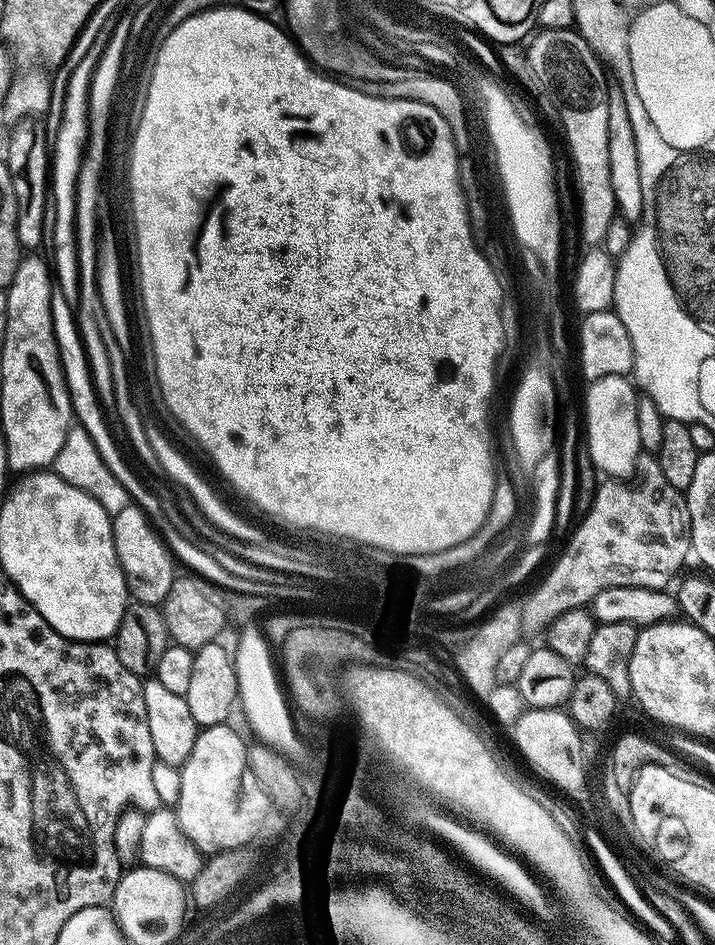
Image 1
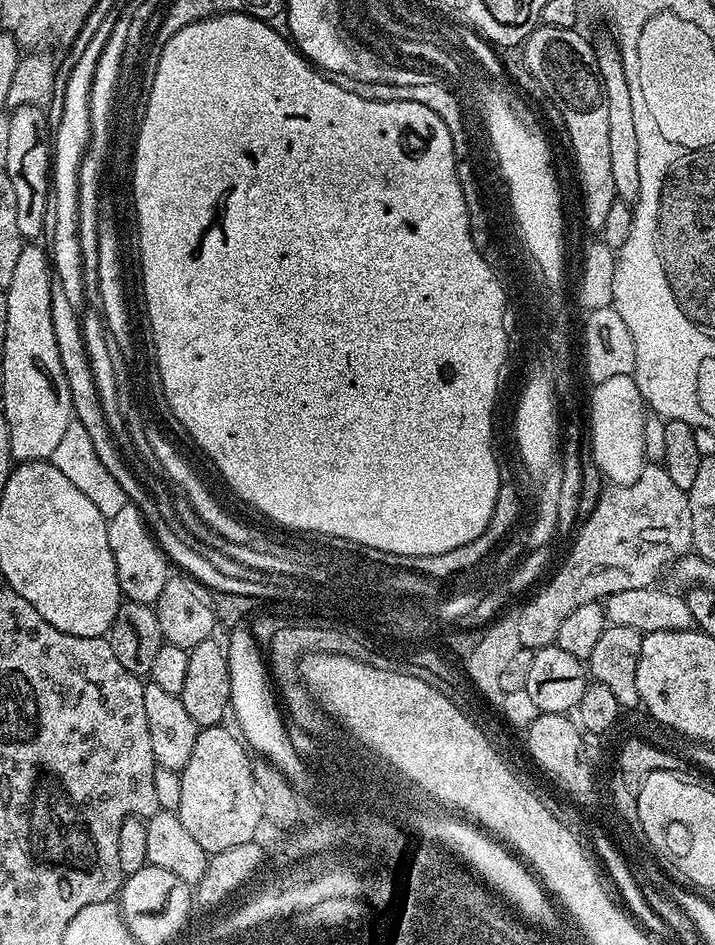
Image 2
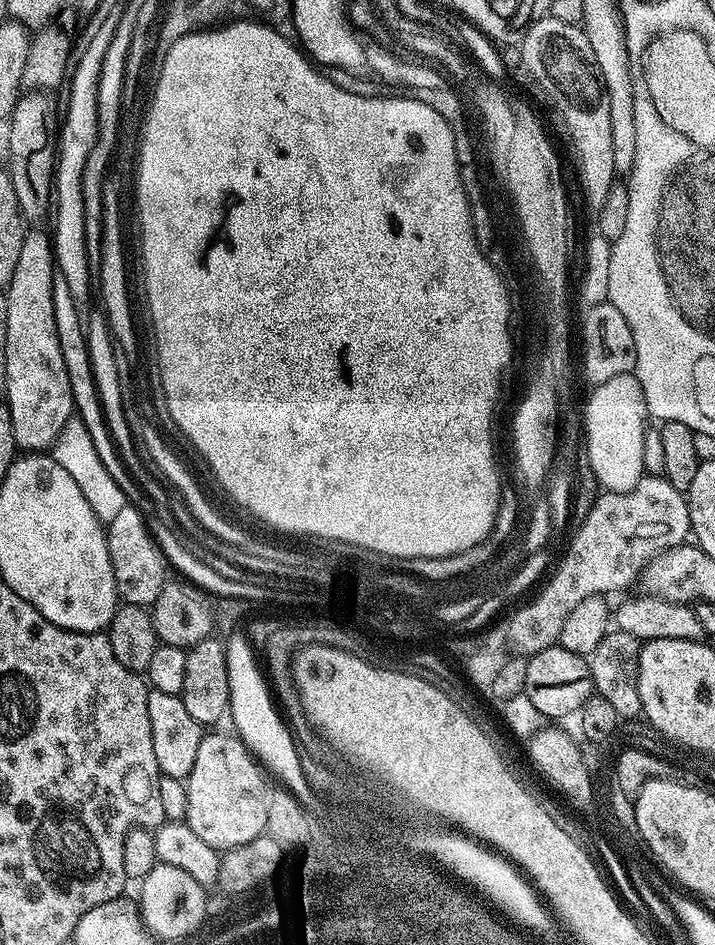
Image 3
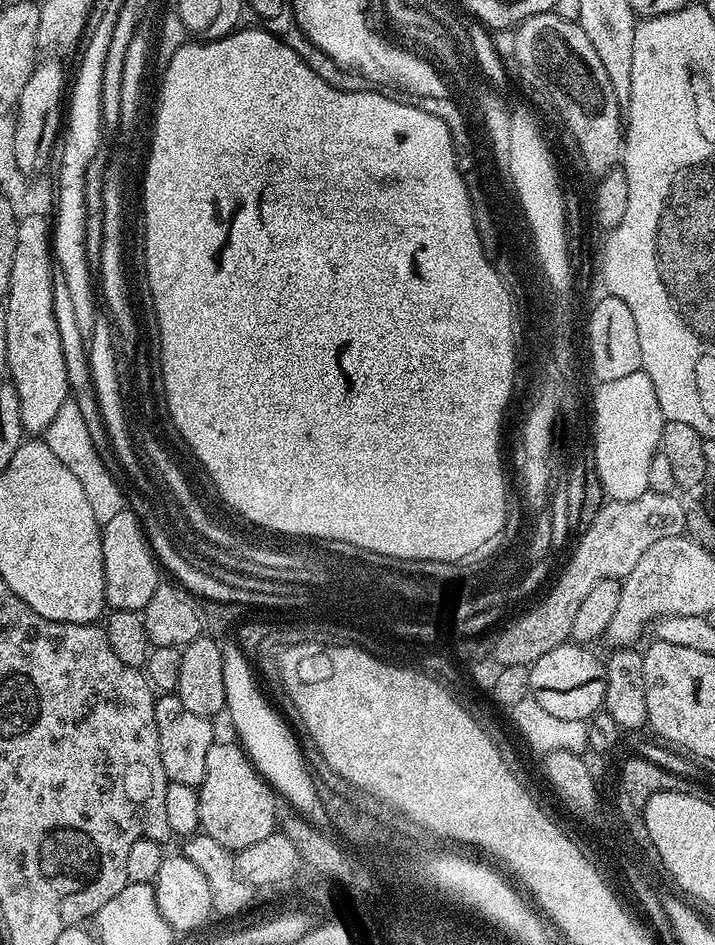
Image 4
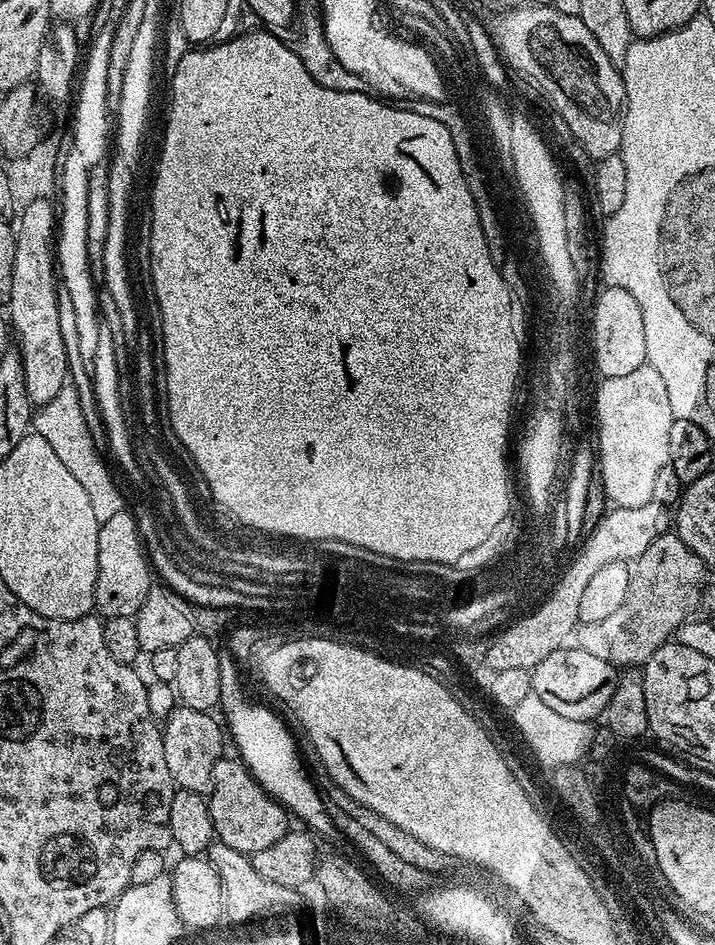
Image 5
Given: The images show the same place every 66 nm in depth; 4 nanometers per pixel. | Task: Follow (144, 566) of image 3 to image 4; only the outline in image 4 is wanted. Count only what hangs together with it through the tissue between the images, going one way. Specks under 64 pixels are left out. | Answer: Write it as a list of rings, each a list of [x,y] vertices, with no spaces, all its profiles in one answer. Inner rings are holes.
[[[126,506],[110,522],[102,525],[100,534],[102,542],[102,566],[104,567],[104,602],[111,611],[130,610],[143,613],[146,602],[150,602],[154,590],[162,583],[162,569],[153,555],[152,547],[148,543],[148,537],[144,535],[144,528],[140,524],[132,509]]]

